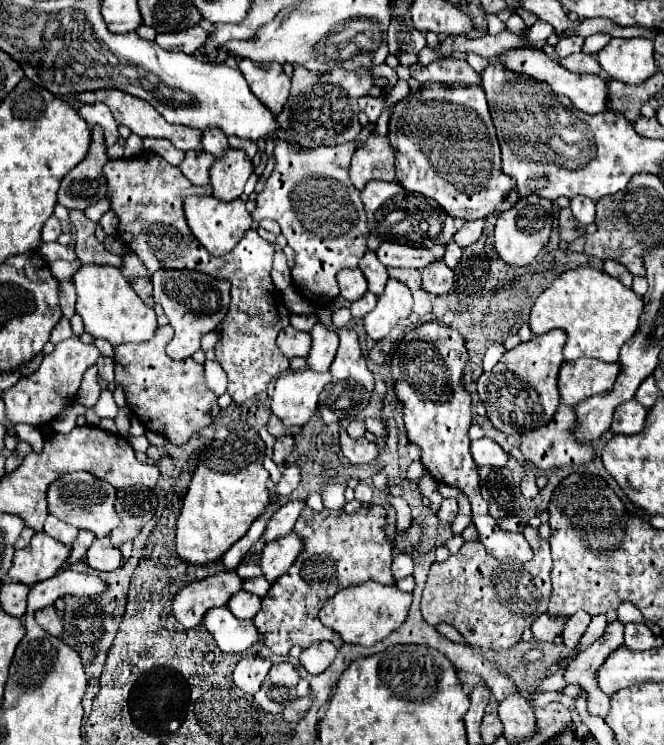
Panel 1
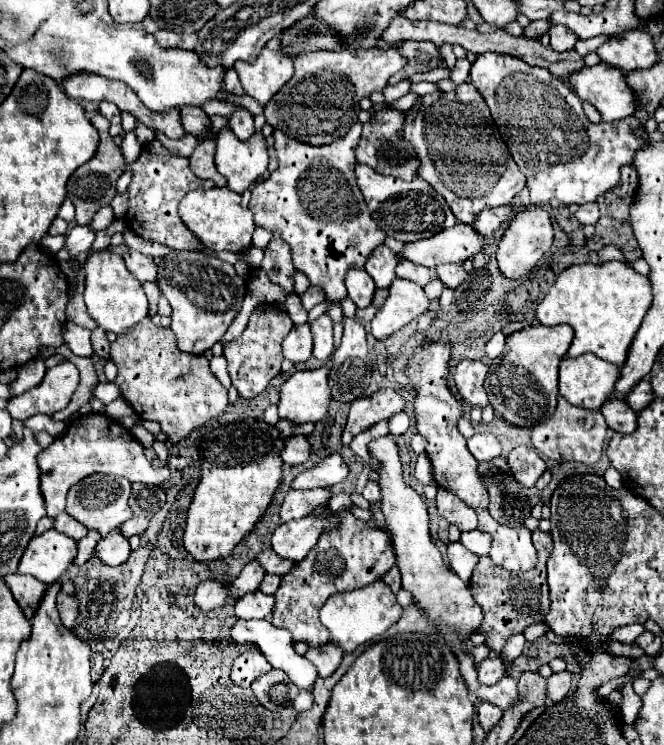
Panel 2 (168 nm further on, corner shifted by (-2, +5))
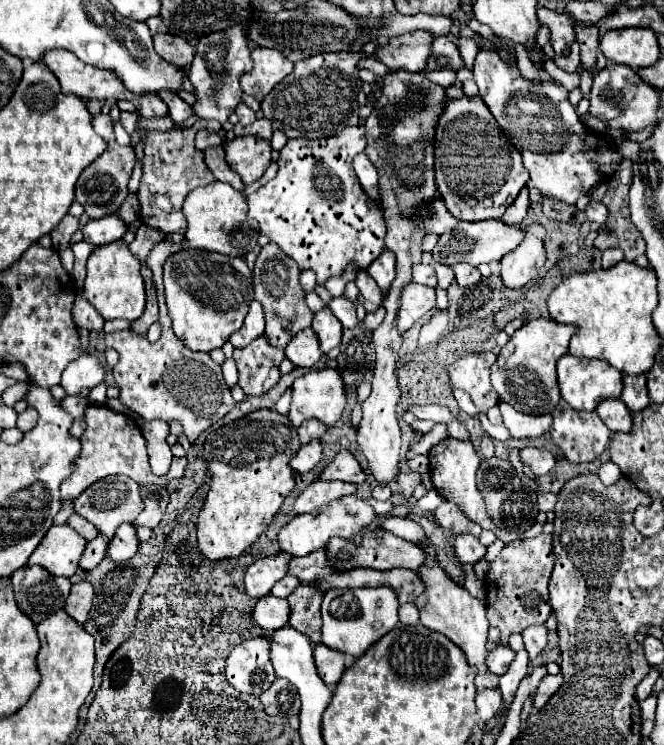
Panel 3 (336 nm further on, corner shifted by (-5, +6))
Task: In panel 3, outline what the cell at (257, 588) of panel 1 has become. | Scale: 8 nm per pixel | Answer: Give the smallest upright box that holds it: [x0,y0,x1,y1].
[271,575,299,597]

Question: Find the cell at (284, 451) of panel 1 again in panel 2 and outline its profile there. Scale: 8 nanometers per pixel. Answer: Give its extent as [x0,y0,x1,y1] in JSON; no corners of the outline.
[280,436,310,466]

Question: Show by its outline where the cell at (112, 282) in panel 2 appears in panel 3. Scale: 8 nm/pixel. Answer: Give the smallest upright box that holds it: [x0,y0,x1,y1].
[81,241,145,321]

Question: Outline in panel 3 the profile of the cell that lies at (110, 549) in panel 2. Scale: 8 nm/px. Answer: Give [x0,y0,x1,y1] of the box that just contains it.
[107,525,139,561]

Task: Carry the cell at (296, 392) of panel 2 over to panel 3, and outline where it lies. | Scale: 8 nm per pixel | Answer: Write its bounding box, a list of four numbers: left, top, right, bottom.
[287,367,345,427]

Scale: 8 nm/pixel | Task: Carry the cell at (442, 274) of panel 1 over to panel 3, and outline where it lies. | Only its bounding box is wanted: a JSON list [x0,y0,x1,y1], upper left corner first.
[453,263,481,287]

